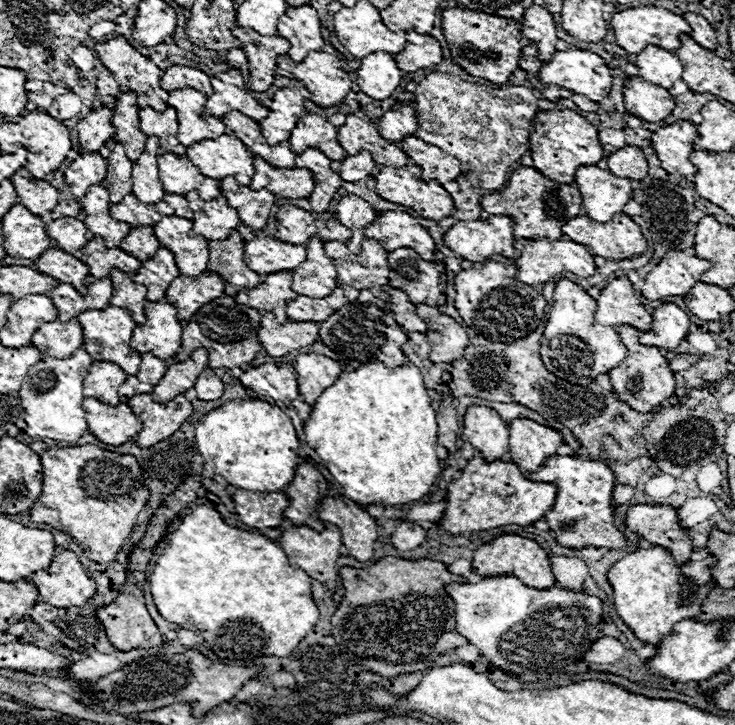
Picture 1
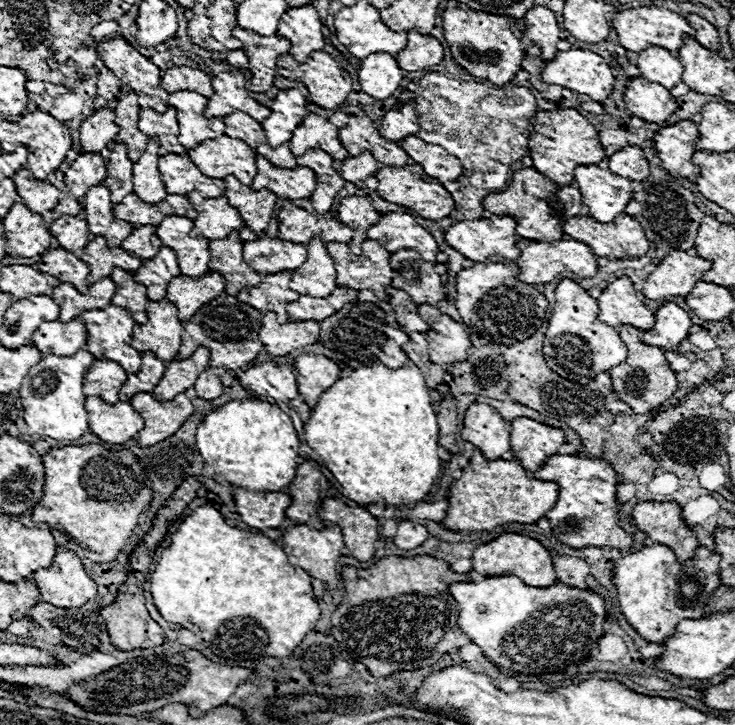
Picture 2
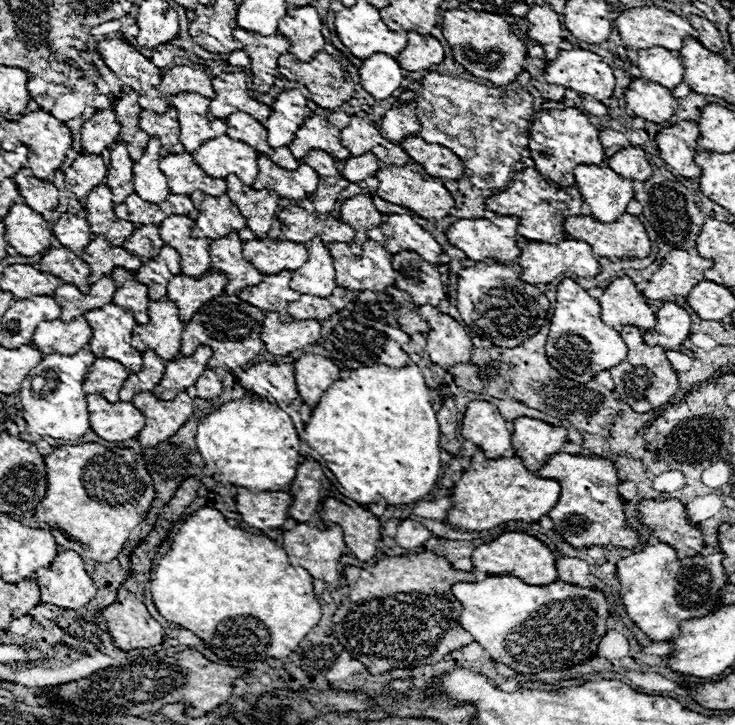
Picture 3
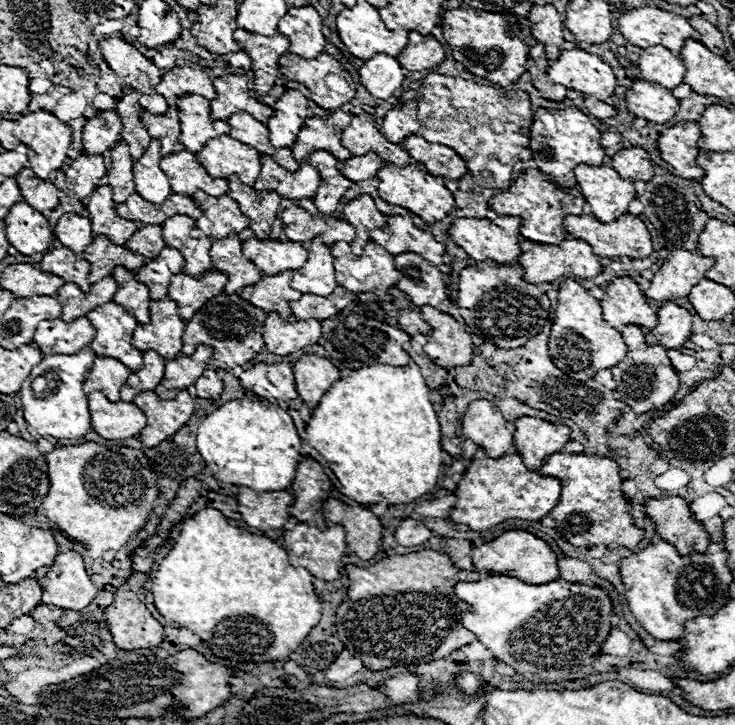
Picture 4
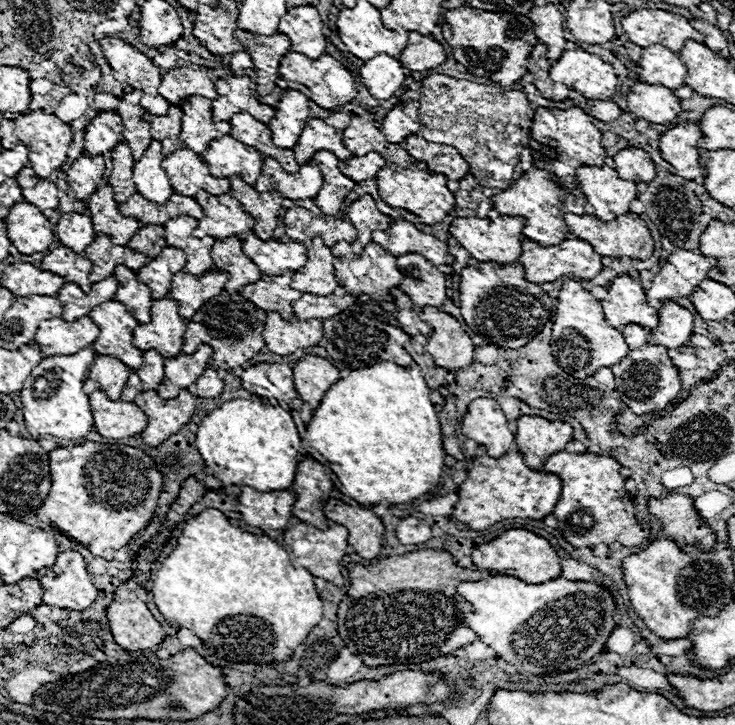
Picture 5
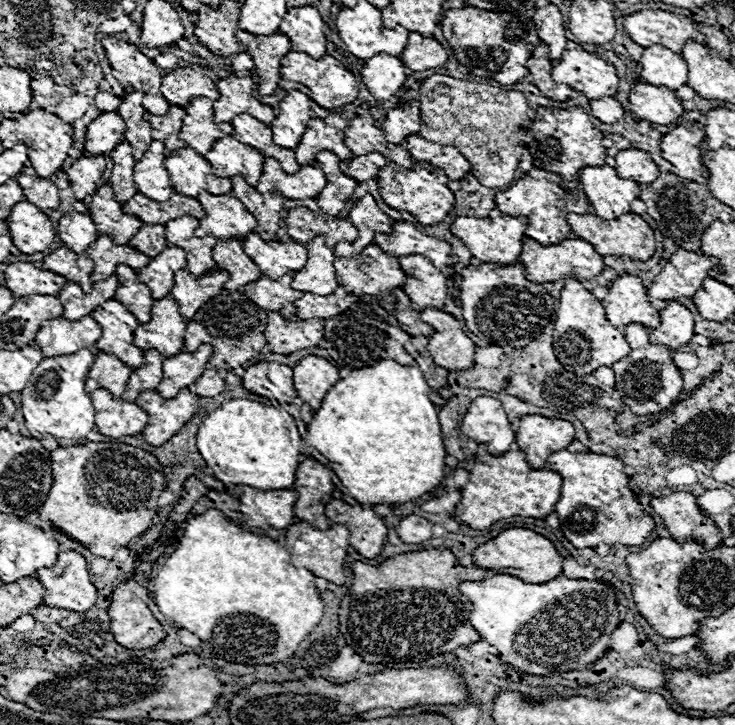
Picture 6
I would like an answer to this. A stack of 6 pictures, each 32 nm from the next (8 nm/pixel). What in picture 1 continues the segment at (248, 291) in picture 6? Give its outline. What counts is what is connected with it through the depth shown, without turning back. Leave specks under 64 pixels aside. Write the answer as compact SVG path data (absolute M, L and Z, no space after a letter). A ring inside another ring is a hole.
M282 271L266 276L264 284L244 288L235 298L239 304L252 306L260 312L274 312L278 322L288 322L286 302L298 298L298 294L290 288L290 271Z

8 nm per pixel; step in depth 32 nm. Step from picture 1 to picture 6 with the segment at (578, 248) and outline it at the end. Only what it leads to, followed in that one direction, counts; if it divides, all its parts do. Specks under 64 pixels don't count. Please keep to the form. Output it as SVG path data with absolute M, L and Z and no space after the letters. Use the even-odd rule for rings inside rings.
M572 238L564 240L556 246L542 246L536 240L524 240L524 248L520 252L520 262L526 266L526 276L532 282L556 282L560 278L578 278L578 280L594 280L604 270L604 258L588 244L586 240Z

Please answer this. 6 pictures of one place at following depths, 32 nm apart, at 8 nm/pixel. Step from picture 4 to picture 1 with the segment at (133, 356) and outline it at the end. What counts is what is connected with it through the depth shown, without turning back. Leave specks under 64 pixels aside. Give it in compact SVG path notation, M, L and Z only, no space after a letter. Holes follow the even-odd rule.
M108 306L104 310L92 310L92 312L82 312L78 316L80 324L84 324L84 330L88 332L88 340L84 342L84 350L92 356L92 360L106 360L106 362L116 362L126 374L136 374L140 368L140 352L130 348L130 338L132 330L136 328L136 322L132 320L130 312L118 306Z

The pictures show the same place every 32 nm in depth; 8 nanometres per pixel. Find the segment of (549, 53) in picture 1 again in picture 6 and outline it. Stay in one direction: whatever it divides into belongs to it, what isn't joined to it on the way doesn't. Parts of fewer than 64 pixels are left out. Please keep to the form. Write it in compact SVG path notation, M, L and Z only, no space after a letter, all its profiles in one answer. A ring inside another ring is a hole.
M548 4L546 8L536 8L536 14L532 16L538 36L544 44L550 48L550 60L560 60L566 50L566 26L564 16L558 10L558 6Z

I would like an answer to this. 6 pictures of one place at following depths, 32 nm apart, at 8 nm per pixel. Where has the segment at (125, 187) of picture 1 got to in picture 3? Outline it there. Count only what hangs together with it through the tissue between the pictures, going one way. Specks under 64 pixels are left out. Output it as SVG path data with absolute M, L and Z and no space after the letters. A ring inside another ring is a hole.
M116 144L110 150L110 168L106 174L106 186L112 188L112 202L120 204L126 200L126 196L134 194L134 182L132 182L132 158L128 154L126 144Z

